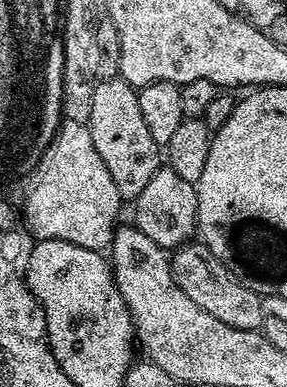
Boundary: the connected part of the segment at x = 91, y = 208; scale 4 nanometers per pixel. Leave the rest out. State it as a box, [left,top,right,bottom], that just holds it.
[20,120,124,251]

